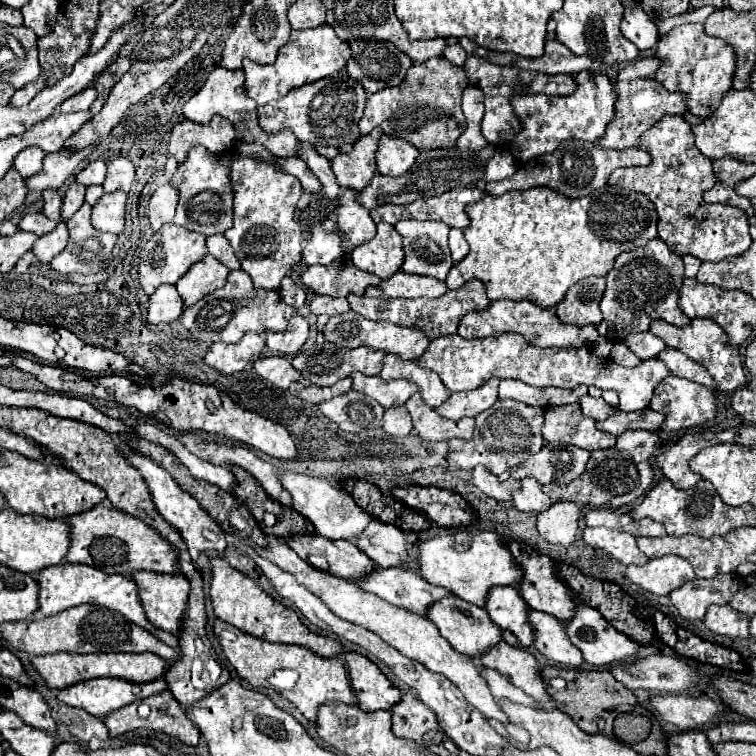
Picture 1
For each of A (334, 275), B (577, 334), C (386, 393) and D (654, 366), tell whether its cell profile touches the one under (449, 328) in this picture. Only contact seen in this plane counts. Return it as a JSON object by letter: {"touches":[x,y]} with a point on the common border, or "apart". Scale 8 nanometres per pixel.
{"A":{"touches":[355,294]},"B":{"touches":[471,312]},"C":"apart","D":{"touches":[443,335]}}

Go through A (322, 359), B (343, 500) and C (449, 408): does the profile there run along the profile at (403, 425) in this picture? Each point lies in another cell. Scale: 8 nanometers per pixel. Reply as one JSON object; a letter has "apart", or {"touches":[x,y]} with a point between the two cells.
{"A":"apart","B":"apart","C":"apart"}

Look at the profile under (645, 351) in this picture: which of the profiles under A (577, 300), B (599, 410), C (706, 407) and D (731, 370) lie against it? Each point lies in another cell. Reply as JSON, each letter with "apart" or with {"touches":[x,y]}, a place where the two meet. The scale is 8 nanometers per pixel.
{"A":"apart","B":"apart","C":"apart","D":{"touches":[658,336]}}

